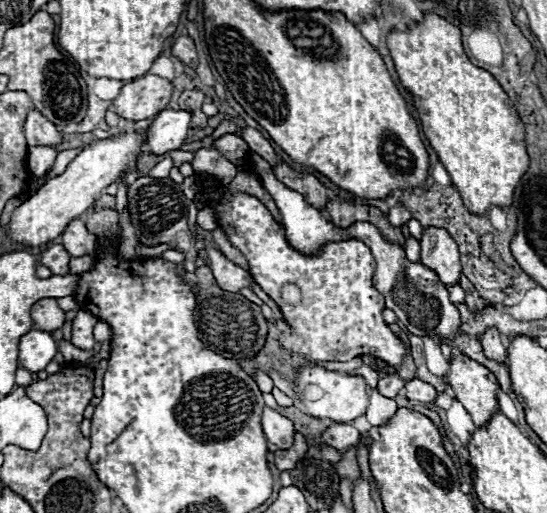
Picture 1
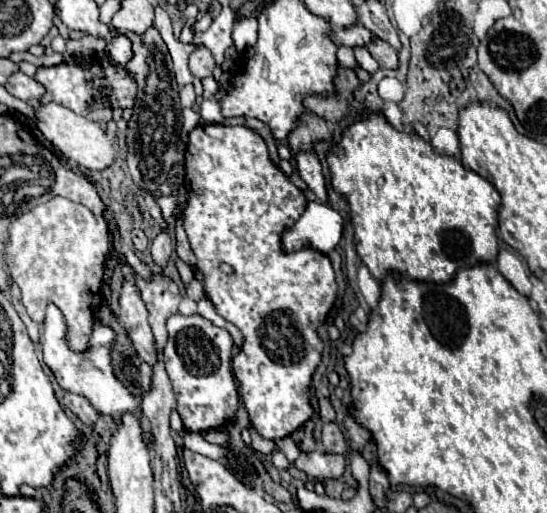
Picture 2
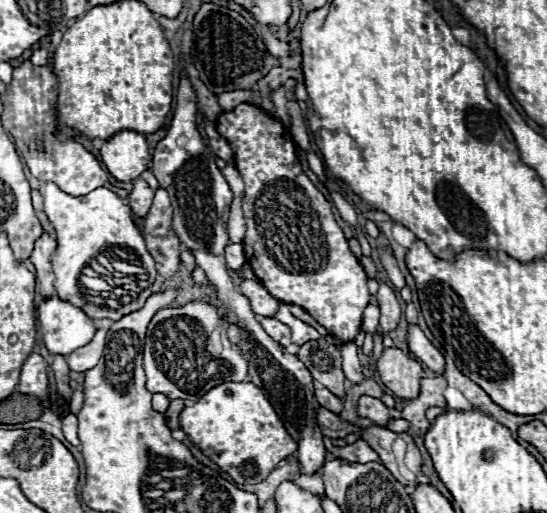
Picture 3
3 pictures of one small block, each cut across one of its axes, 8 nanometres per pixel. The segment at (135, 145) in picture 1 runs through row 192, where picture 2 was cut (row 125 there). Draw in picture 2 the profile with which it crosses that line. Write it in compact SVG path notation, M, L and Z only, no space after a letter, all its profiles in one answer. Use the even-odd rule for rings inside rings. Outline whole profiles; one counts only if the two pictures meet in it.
M54 102L48 104L36 104L34 106L34 118L32 124L42 132L42 136L56 148L60 154L88 170L104 170L108 168L116 158L116 142L102 132L102 126L98 122L92 122L84 116L74 114L66 106L58 106Z

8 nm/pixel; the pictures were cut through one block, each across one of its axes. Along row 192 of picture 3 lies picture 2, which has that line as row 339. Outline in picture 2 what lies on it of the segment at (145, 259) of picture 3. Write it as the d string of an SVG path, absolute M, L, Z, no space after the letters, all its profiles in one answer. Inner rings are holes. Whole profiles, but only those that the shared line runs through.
M50 304L46 308L46 320L44 320L40 344L44 350L44 362L54 372L58 384L66 392L82 394L84 398L88 398L88 402L98 410L98 414L120 420L122 414L132 412L140 406L140 398L134 396L128 390L128 386L114 374L114 366L112 366L112 358L110 358L110 348L112 348L114 338L116 338L116 332L110 326L102 324L100 318L94 318L88 352L72 352L66 342L66 320L64 320L62 312L54 304Z

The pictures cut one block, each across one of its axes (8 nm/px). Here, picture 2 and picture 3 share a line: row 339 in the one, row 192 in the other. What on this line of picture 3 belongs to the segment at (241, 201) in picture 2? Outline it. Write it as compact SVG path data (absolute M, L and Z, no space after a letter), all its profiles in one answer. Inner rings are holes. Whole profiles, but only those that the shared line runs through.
M238 104L230 112L222 112L216 120L216 128L222 138L228 140L234 152L234 164L244 180L244 218L246 218L246 236L244 236L244 254L250 262L260 284L276 298L286 304L302 306L316 322L320 322L334 338L352 342L360 332L362 312L370 304L370 292L366 286L366 272L360 266L358 258L350 252L348 240L340 226L334 220L332 204L324 198L322 192L308 180L302 172L302 164L296 154L296 146L290 138L288 128L274 116L266 114L262 108L252 104Z

